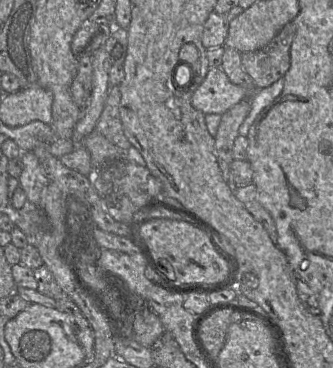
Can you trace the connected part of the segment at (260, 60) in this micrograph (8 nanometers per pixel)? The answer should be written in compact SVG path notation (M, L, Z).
M293 22L286 24L262 49L241 53L241 64L252 78L255 89L277 82L290 67L290 47L295 37Z

